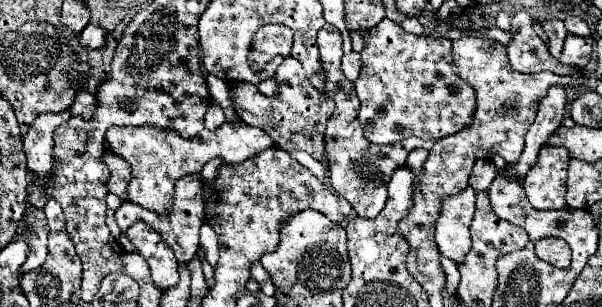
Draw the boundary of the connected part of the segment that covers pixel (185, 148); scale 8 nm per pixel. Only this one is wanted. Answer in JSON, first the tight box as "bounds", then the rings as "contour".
{"bounds":[107,120,273,216],"contour":[[[241,120],[237,122],[223,122],[217,130],[209,132],[204,129],[197,138],[181,138],[175,130],[167,128],[155,128],[155,126],[111,126],[107,130],[107,142],[111,150],[119,156],[123,156],[131,168],[133,168],[133,178],[127,186],[129,200],[159,214],[167,216],[169,208],[173,206],[173,188],[175,182],[189,174],[189,172],[201,172],[201,168],[211,160],[211,158],[221,158],[223,164],[241,164],[243,160],[249,160],[251,156],[257,156],[259,152],[267,150],[273,146],[271,136],[263,132],[261,128],[251,128],[249,124],[243,124]]]}

